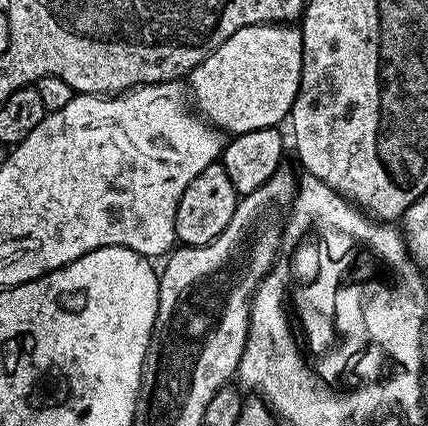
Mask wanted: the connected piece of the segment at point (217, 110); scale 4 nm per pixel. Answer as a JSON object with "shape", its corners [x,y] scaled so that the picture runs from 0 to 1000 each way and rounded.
{"shape":[[[605,54],[556,68],[481,143],[435,178],[456,258],[507,308],[535,319],[593,303],[654,298],[680,272],[706,181],[706,77],[699,61]]]}

